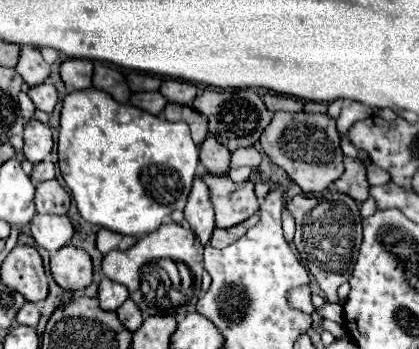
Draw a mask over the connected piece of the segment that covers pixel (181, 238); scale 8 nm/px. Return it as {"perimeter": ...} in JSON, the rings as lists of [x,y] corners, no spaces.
{"perimeter":[[[178,223],[160,225],[160,229],[148,233],[146,237],[142,237],[128,251],[110,251],[110,253],[106,253],[104,261],[102,261],[102,271],[108,279],[126,285],[128,291],[130,291],[130,299],[134,299],[144,309],[144,313],[150,315],[150,307],[148,307],[148,303],[144,303],[144,295],[140,291],[140,269],[146,263],[150,263],[154,259],[160,259],[160,257],[168,257],[168,259],[186,263],[192,273],[198,273],[198,277],[202,275],[202,247],[200,247],[200,243],[196,243],[196,235],[188,227],[178,225]]]}

